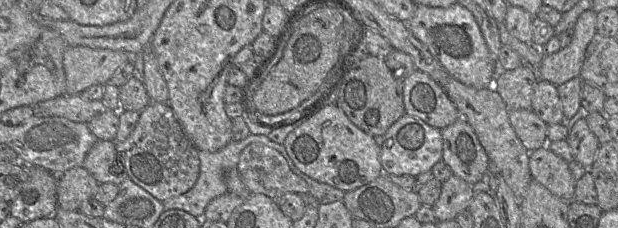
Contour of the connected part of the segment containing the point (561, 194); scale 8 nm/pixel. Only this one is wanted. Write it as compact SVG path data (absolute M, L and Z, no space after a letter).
M545 146L530 152L529 167L532 179L564 201L573 201L576 181L567 161Z

